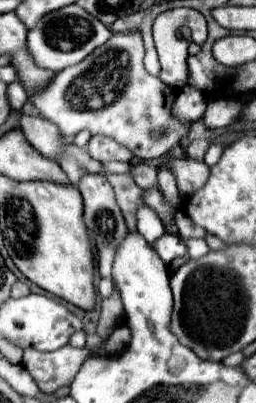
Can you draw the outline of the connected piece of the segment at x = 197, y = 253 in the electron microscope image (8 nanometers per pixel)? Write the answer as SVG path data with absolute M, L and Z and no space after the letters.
M183 239L185 243L187 243L187 249L189 249L189 253L187 253L187 257L189 259L197 259L197 257L203 257L203 255L207 255L207 251L209 251L209 247L207 247L207 243L204 239Z

